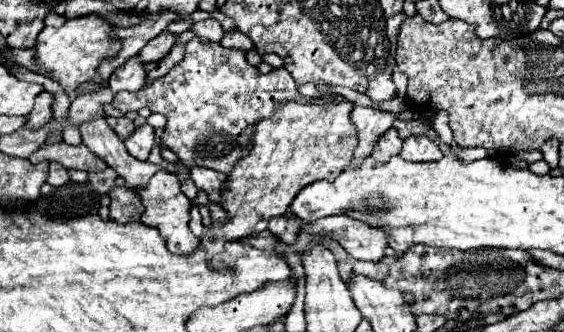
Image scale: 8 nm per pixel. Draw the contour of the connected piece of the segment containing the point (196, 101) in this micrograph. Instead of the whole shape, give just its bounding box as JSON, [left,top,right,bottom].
[114,39,312,173]

